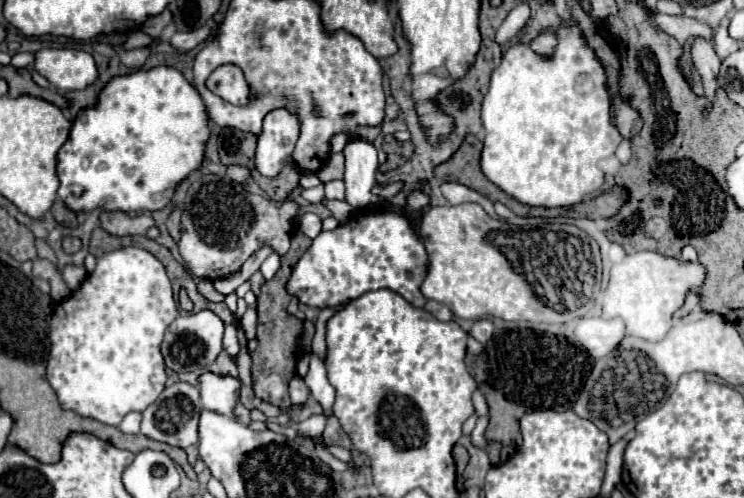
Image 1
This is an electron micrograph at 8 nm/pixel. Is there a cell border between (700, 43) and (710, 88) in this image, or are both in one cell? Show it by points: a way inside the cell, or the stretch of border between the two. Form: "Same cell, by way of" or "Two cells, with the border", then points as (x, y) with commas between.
Same cell, by way of (706, 66)

